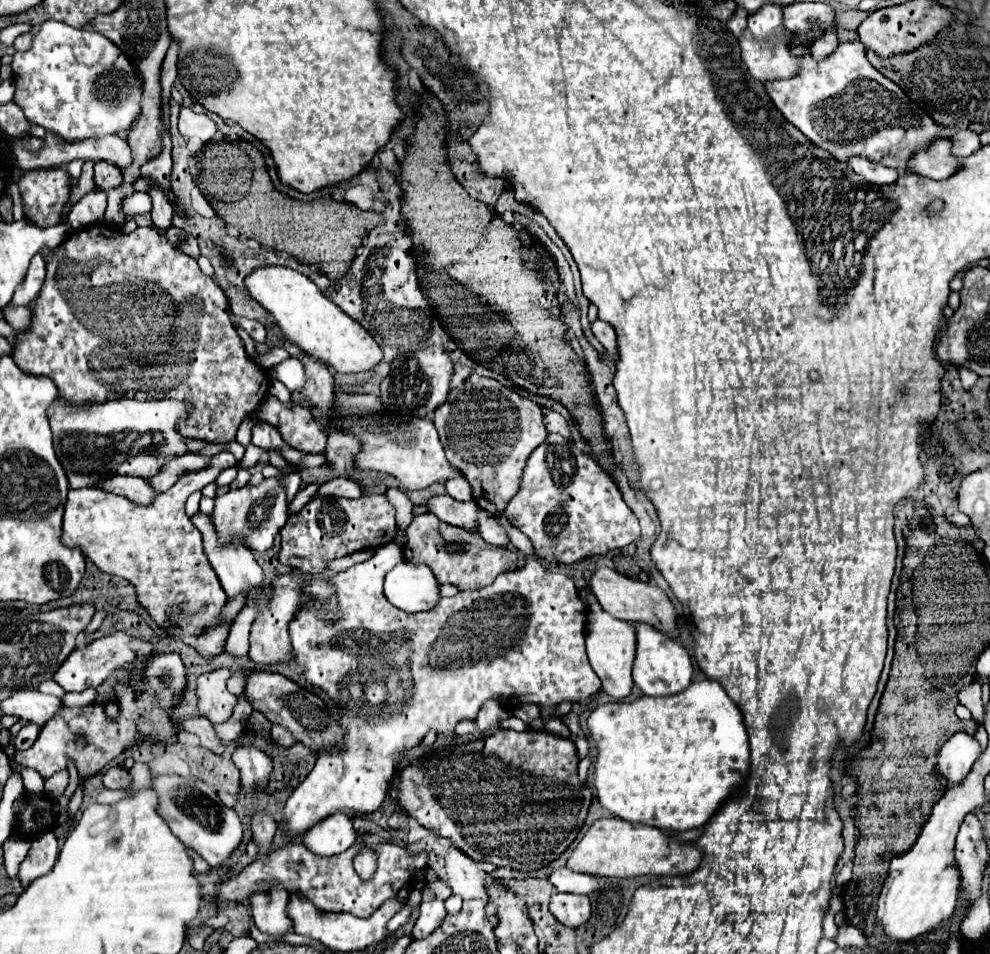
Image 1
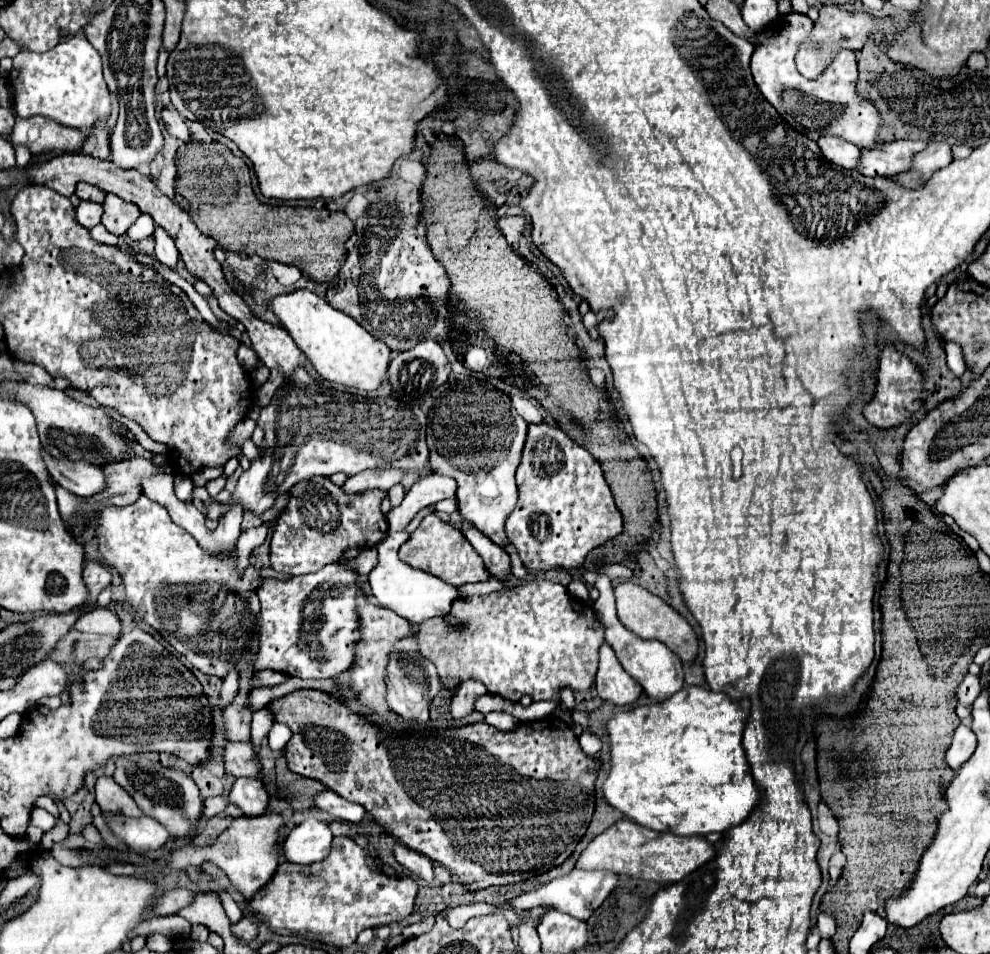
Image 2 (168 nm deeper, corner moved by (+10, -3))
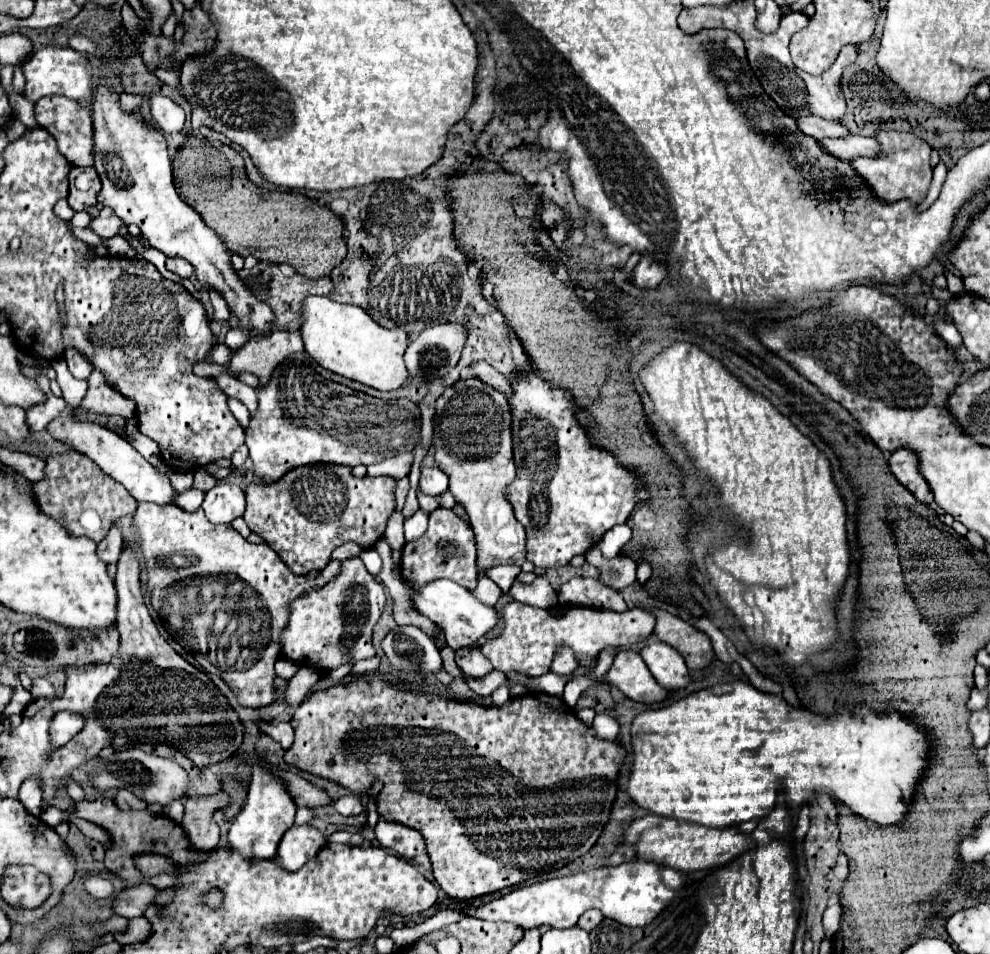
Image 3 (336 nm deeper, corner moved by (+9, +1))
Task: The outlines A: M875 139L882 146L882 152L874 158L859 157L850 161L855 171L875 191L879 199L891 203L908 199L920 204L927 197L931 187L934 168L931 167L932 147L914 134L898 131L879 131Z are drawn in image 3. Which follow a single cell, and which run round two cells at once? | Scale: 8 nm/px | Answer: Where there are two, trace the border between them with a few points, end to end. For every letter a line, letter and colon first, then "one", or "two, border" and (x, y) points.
A: one

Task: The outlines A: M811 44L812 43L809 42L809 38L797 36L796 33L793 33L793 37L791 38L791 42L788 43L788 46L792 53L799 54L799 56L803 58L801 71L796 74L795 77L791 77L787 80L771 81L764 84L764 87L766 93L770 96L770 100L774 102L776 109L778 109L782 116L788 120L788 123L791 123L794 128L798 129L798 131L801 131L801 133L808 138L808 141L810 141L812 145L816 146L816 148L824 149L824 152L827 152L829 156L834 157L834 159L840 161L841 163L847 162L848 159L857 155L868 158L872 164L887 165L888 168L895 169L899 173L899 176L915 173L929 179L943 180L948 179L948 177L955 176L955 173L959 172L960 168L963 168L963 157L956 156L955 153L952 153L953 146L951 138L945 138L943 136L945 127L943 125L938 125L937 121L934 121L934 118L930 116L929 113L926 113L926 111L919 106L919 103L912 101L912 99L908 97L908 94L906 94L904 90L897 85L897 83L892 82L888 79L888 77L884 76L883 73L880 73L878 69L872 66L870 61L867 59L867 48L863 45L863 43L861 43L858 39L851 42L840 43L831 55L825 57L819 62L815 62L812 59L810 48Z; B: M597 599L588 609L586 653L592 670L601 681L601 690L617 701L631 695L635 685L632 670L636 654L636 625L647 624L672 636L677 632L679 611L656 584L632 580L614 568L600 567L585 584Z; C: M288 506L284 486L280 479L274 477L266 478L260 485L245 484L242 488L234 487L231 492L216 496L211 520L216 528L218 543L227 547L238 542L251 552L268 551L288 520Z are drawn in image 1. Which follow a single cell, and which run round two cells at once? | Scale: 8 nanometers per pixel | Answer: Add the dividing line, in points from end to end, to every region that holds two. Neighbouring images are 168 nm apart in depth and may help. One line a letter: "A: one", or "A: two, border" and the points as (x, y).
A: two, border (943, 137), (934, 140), (910, 159), (907, 166), (912, 172)
B: two, border (596, 602), (612, 616), (636, 624)
C: one

